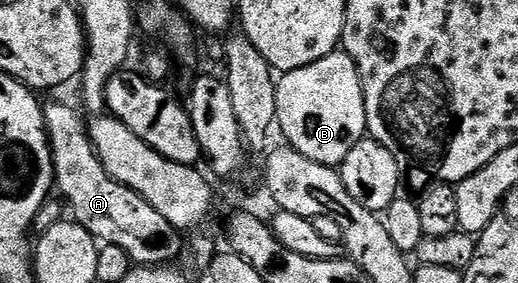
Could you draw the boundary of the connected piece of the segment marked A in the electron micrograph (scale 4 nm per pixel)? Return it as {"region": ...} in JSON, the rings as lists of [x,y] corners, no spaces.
{"region":[[[68,104],[43,105],[44,121],[48,131],[48,141],[52,147],[52,161],[54,162],[54,174],[56,175],[55,191],[62,197],[63,203],[70,209],[71,219],[75,220],[90,233],[101,245],[109,244],[118,246],[118,250],[126,250],[136,266],[160,266],[165,262],[172,262],[180,252],[181,229],[170,226],[146,198],[134,194],[126,186],[122,186],[110,174],[106,174],[106,166],[98,158],[96,148],[92,145],[92,139],[88,133],[88,124]]]}

